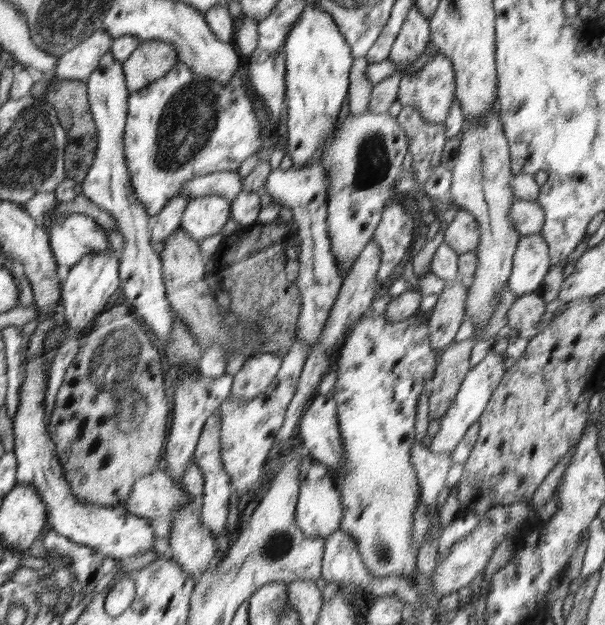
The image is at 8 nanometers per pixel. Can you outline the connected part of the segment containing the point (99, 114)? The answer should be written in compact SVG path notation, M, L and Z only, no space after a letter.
M109 50L91 75L86 78L89 107L97 128L95 160L81 182L82 194L98 208L107 210L116 218L117 230L125 240L120 254L119 279L127 304L134 314L146 321L160 342L166 343L172 331L172 310L166 298L161 258L151 240L150 226L153 219L147 215L146 207L137 200L126 168L124 129L127 119L129 92L125 85L122 62L118 62Z

